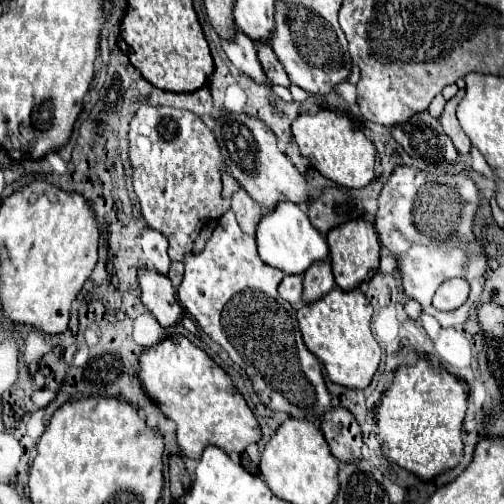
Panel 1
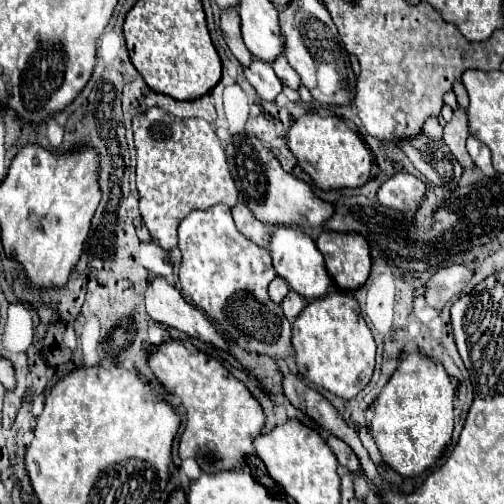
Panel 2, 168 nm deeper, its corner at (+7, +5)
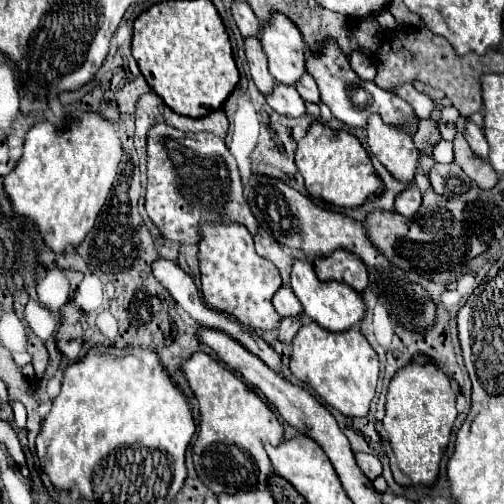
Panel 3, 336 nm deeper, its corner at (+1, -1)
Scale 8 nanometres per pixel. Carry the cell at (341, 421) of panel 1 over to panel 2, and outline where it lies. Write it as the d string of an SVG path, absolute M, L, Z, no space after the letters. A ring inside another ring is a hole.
M330 436L330 438L326 438L326 442L328 442L328 446L330 446L330 450L336 454L336 458L338 458L338 464L340 466L344 466L346 470L354 470L354 472L358 472L362 466L360 466L360 460L358 460L358 456L354 454L354 450L346 444L346 442L342 442L340 438L334 438L334 436Z

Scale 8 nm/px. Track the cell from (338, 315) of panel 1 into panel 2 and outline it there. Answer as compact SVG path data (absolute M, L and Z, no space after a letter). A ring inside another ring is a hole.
M332 292L300 312L292 326L292 346L296 366L302 376L328 392L352 400L370 382L374 372L376 344L360 314L360 306L350 292Z

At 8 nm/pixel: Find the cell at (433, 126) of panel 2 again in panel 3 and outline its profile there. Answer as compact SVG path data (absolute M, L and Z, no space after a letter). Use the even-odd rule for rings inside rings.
M440 140L434 150L432 150L432 156L436 162L452 162L454 160L454 152L452 152L452 144Z

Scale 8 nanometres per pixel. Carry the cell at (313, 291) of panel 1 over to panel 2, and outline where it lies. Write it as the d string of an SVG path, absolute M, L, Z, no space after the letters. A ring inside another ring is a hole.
M288 292L288 296L284 298L284 302L282 302L282 310L284 310L284 316L290 320L290 322L294 322L294 318L304 310L304 306L306 306L306 302L304 302L304 298L300 298L300 294L296 294L296 292Z

